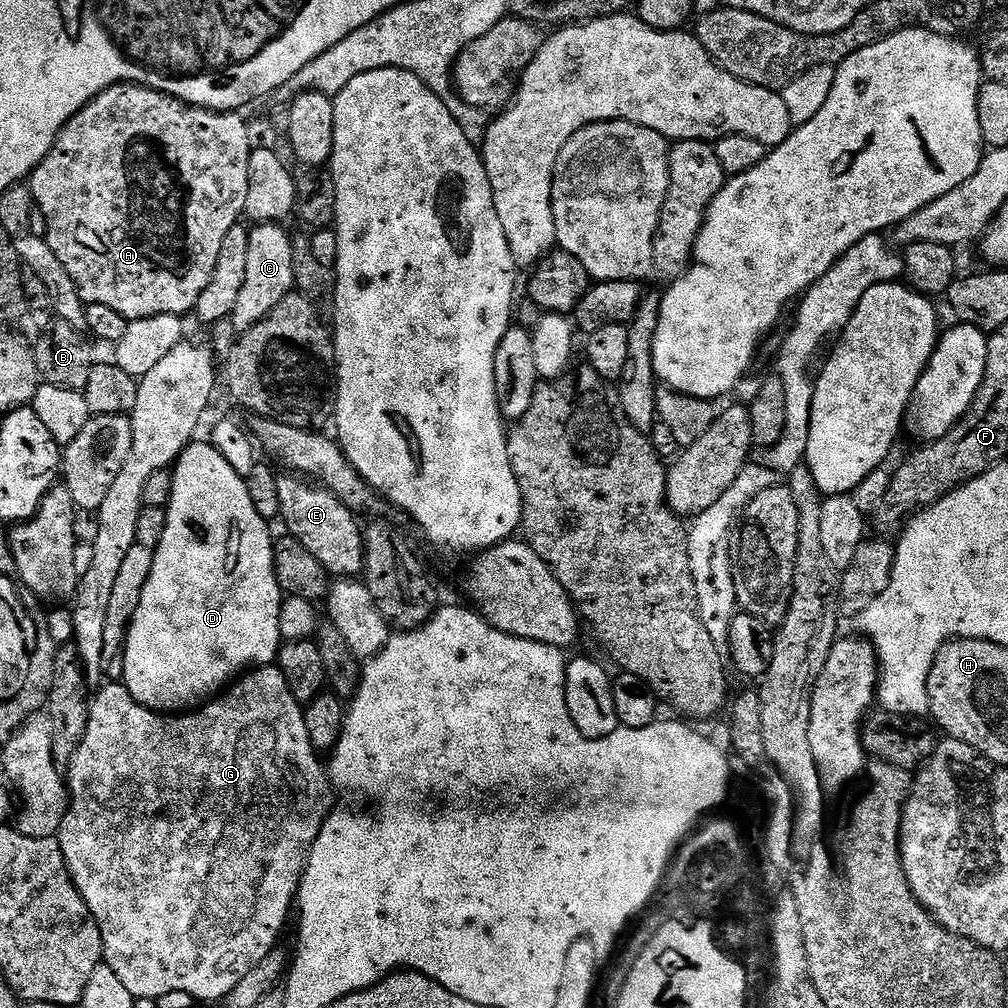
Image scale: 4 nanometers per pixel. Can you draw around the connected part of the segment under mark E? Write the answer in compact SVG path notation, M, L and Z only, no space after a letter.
M296 474L278 475L278 498L282 502L280 520L285 524L287 535L293 536L310 554L325 567L332 578L356 578L364 570L365 529L356 521L357 513L348 508L332 491Z

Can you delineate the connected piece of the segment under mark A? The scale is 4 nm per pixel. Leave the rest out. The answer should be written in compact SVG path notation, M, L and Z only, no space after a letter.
M115 84L113 88L107 88L94 97L85 108L70 118L70 122L66 122L50 154L46 154L43 162L32 172L30 187L39 215L44 215L44 220L48 223L46 239L50 250L54 250L58 262L66 266L66 274L70 274L75 282L85 305L110 306L110 310L118 310L118 314L130 322L162 314L183 317L184 312L191 313L195 309L198 298L202 298L202 290L210 286L210 278L214 274L214 266L218 266L218 254L222 251L226 233L241 223L245 215L254 141L248 133L248 124L242 117L240 112L211 112L209 108L194 108L178 98L153 88L144 88L140 84Z

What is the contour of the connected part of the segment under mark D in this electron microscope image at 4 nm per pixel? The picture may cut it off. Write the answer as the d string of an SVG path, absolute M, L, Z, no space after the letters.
M193 442L189 444L188 447L184 449L184 453L182 453L182 455L176 459L174 471L172 472L172 478L172 497L170 498L166 507L166 511L168 513L168 517L166 518L166 530L162 530L162 542L154 550L154 570L150 570L150 578L146 582L146 590L142 590L142 602L138 602L138 610L134 614L132 623L128 626L126 639L122 645L122 665L124 664L124 677L122 677L122 683L124 687L130 690L130 694L137 700L137 702L139 702L142 706L151 708L152 711L159 712L161 714L184 714L189 710L199 709L201 706L207 704L209 700L221 695L221 693L225 691L226 685L233 678L247 673L249 670L255 670L271 665L273 661L279 657L282 647L282 641L280 639L280 615L282 614L282 606L284 605L286 595L283 589L280 588L279 578L276 576L276 549L274 547L274 535L272 536L271 530L268 529L271 528L269 521L264 520L262 518L262 514L258 514L258 510L254 506L254 498L250 498L250 490L248 489L247 479L245 479L243 476L240 476L238 474L238 470L234 470L234 466L230 466L230 462L226 462L226 458L222 458L222 454L218 454L218 450L215 448L215 446L210 442L204 442L204 444Z

